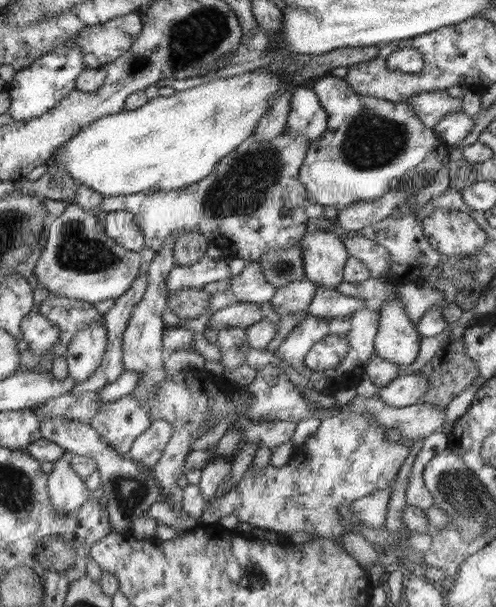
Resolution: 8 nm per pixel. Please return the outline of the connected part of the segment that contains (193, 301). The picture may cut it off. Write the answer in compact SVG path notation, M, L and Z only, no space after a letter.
M199 288L180 289L169 293L168 307L180 321L193 320L203 315L209 307L211 294Z

